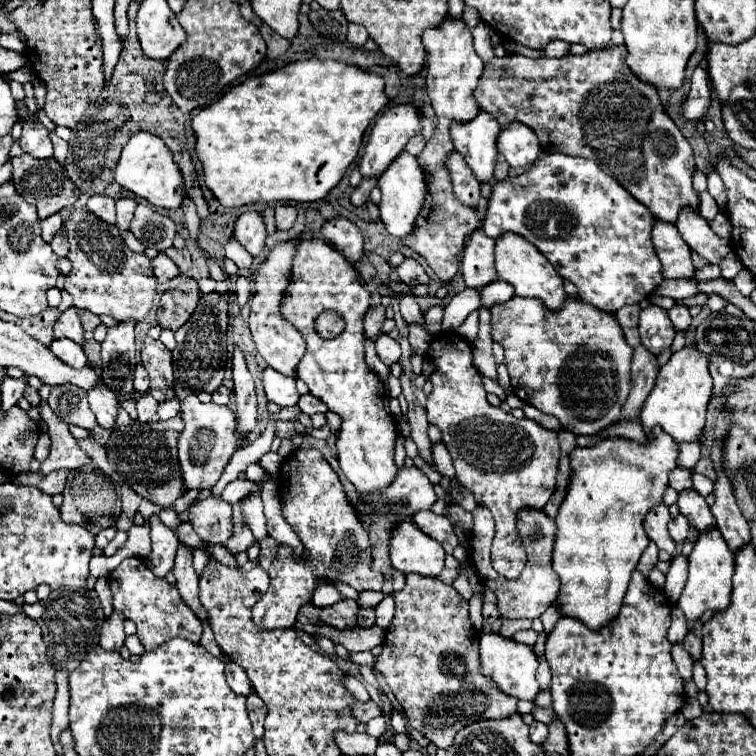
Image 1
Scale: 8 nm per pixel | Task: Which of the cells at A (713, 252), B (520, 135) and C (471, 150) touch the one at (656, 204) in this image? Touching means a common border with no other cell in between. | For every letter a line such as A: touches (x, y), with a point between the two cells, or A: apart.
A: touches (682, 208)
B: touches (527, 126)
C: touches (493, 116)

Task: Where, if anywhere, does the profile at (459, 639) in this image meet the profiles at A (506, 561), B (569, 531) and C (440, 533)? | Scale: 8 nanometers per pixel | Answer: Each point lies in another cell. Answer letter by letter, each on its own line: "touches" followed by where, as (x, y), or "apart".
A: apart
B: apart
C: apart

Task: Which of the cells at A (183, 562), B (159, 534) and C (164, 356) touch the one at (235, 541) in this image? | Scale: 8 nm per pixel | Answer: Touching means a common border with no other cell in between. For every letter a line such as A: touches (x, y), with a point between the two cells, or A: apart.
A: apart
B: apart
C: apart

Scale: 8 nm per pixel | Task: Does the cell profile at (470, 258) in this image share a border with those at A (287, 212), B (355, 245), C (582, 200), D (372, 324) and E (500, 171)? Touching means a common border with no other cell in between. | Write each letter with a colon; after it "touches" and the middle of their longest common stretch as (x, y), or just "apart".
A: apart
B: apart
C: touches (486, 234)
D: apart
E: apart

